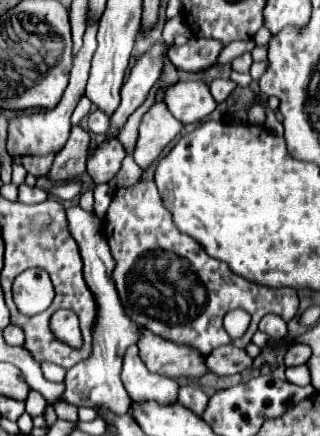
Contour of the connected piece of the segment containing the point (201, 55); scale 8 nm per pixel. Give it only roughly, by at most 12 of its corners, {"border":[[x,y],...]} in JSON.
{"border":[[189,38],[169,60],[179,70],[201,72],[217,64],[223,42]]}

